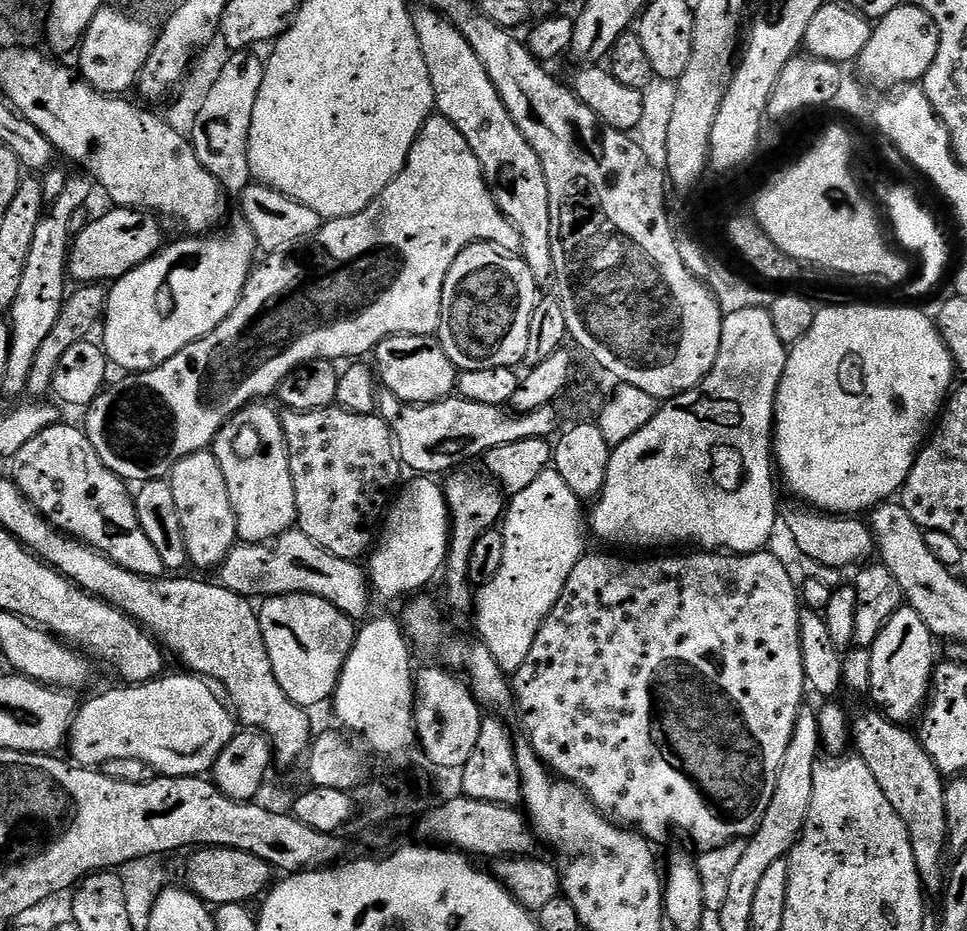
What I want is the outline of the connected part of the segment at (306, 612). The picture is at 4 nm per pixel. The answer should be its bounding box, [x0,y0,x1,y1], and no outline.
[260,596,357,710]

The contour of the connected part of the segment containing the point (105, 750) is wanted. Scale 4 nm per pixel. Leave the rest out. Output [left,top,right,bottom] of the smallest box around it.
[66,675,238,776]

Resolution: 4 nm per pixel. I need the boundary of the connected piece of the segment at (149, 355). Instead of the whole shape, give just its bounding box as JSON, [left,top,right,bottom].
[102,218,258,374]

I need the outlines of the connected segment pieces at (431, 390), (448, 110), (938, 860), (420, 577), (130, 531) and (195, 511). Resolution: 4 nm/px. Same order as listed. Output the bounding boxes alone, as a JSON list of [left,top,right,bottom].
[[374,336,458,404],[411,6,554,262],[850,710,948,893],[366,474,450,600],[14,422,165,578],[170,451,238,569]]

